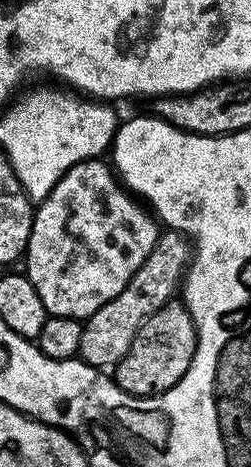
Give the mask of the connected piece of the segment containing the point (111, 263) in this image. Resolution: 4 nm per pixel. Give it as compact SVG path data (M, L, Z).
M101 158L84 160L71 166L71 170L67 170L67 174L63 174L60 182L53 187L51 194L36 205L31 238L23 257L23 272L35 286L49 316L88 318L129 285L159 239L158 221L140 206L134 193L121 183L116 171Z

